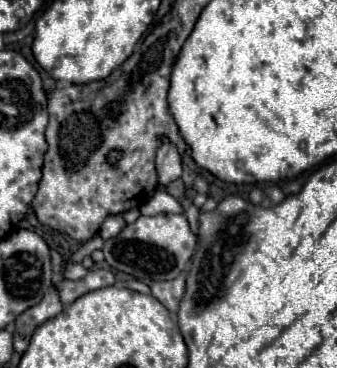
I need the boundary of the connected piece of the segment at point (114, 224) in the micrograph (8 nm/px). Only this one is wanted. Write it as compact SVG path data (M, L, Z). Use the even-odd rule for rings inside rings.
M109 215L109 217L103 221L103 225L101 225L101 229L99 229L99 235L101 235L103 239L111 239L111 237L115 237L123 227L125 227L125 221L123 221L121 215Z

